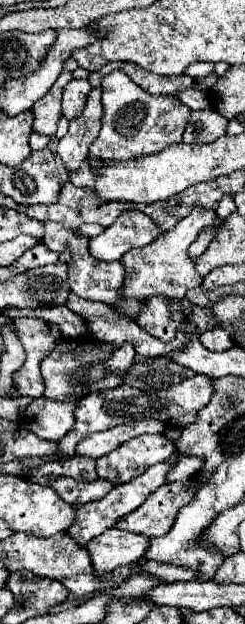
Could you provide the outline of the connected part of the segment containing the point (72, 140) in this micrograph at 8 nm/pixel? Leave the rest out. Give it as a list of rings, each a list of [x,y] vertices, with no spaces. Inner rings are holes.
[[[93,89],[87,97],[81,117],[69,123],[69,133],[63,139],[59,139],[57,145],[57,153],[63,159],[63,165],[69,173],[77,171],[79,165],[87,159],[87,149],[93,143],[93,139],[97,139],[101,129],[101,115],[101,91]]]

